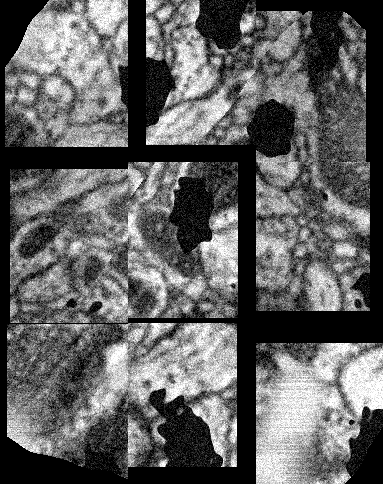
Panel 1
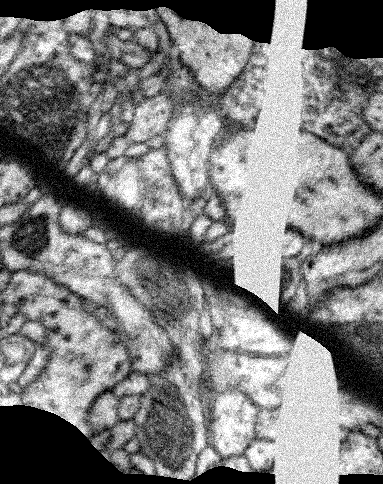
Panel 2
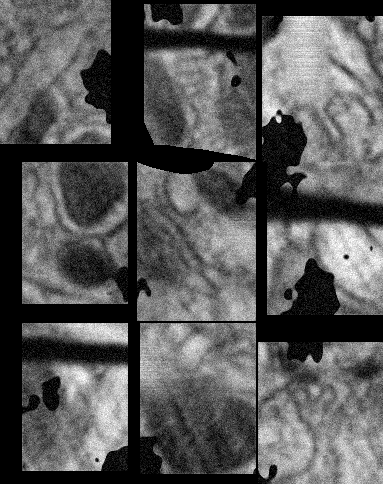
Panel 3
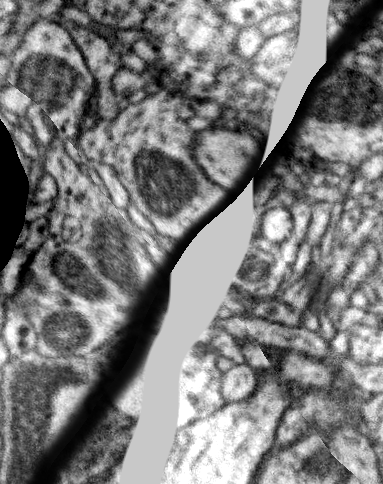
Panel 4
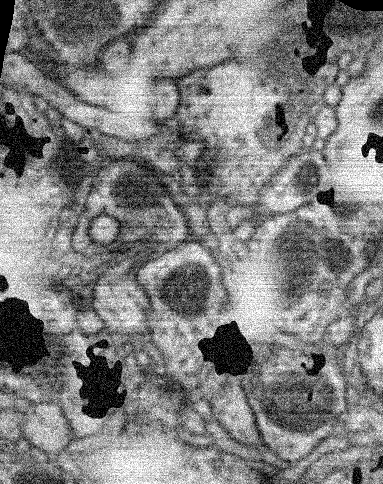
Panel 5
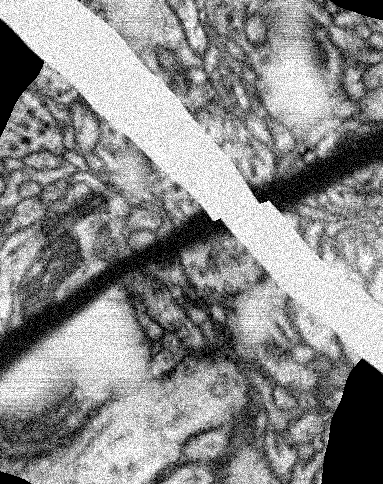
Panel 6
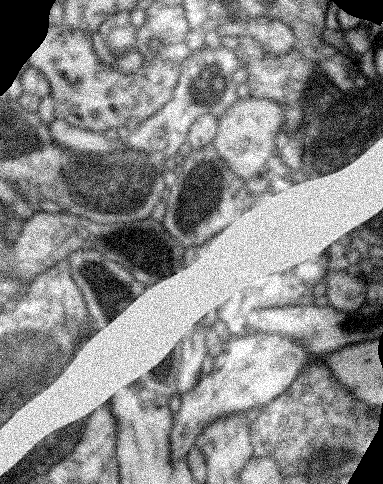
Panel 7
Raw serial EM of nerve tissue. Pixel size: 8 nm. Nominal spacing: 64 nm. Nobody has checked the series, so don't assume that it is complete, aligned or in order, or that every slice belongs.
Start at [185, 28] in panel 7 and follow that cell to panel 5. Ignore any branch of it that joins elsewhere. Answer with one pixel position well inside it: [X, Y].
[298, 400]

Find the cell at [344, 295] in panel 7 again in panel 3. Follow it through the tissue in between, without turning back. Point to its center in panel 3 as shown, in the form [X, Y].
[358, 471]

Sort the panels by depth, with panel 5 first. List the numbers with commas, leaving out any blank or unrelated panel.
5, 4, 6, 3, 1, 2, 7

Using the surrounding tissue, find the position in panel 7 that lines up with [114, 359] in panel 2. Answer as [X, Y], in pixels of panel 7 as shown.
[75, 114]

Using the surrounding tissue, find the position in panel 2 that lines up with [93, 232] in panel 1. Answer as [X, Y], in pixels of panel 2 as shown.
[200, 317]

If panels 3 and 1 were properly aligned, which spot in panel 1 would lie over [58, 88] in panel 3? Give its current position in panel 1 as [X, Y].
[96, 197]

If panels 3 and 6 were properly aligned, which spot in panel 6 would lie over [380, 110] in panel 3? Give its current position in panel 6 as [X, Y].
[197, 66]

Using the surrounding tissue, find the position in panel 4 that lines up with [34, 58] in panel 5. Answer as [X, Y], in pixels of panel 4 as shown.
[354, 389]

